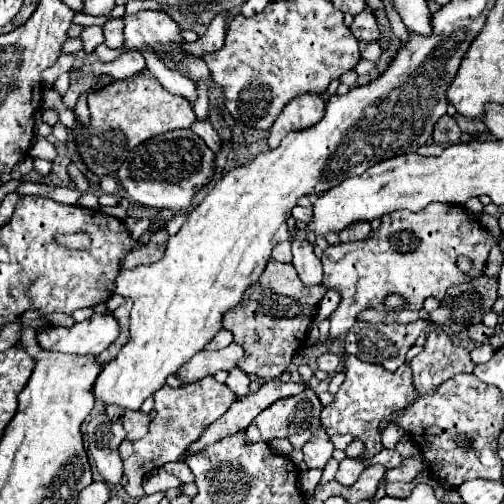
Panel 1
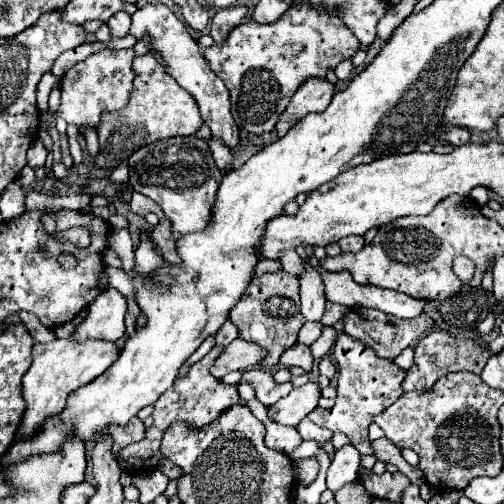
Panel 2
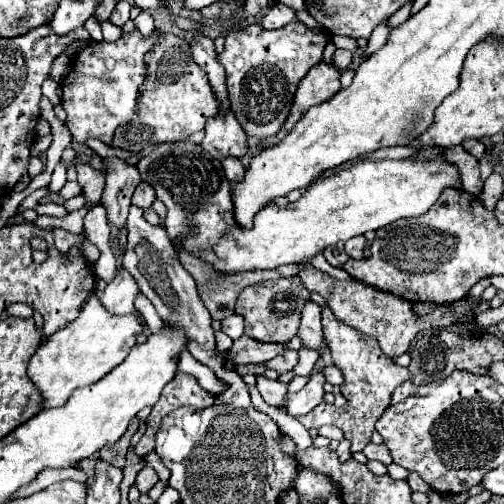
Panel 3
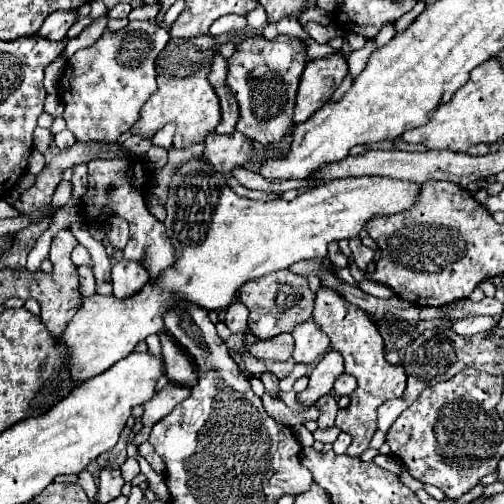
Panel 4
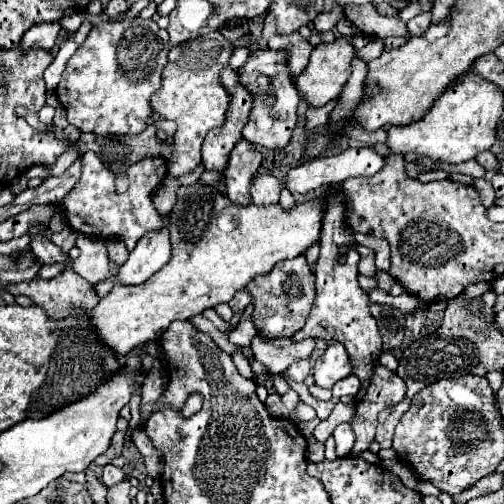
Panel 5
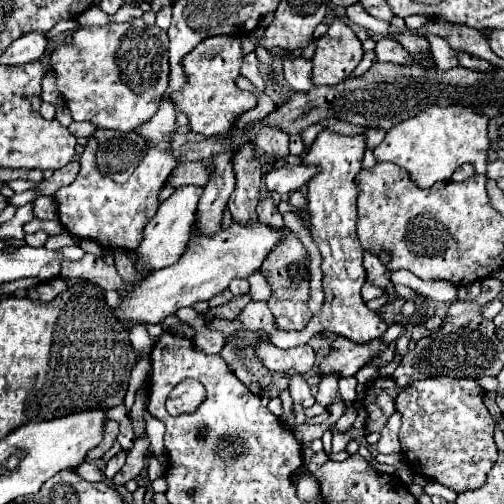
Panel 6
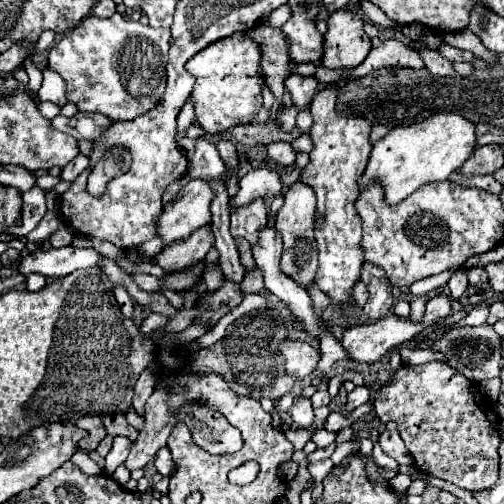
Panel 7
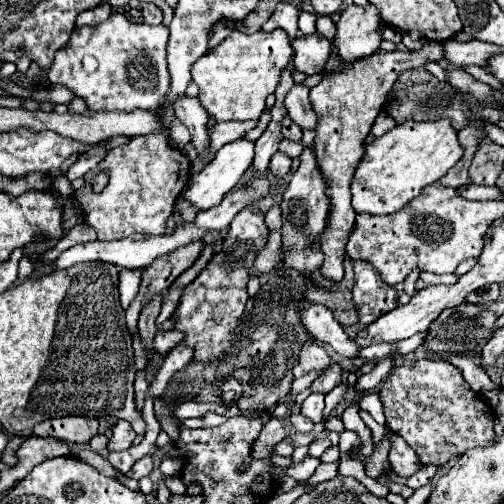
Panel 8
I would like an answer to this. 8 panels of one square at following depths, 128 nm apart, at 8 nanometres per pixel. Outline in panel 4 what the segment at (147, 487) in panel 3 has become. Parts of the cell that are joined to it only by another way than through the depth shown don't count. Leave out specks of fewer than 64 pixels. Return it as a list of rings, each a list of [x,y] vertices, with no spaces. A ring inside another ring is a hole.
[[[128,458],[124,464],[122,464],[122,478],[126,480],[126,482],[130,482],[134,476],[138,476],[140,474],[140,466],[138,466],[138,462],[134,460],[134,458]]]

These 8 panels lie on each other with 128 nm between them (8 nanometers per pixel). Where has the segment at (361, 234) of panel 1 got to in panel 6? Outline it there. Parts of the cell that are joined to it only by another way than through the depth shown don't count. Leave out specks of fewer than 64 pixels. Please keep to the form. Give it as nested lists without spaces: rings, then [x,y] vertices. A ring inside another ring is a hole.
[[[364,252],[364,268],[366,268],[366,282],[386,288],[390,284],[390,270],[378,260],[378,256]]]

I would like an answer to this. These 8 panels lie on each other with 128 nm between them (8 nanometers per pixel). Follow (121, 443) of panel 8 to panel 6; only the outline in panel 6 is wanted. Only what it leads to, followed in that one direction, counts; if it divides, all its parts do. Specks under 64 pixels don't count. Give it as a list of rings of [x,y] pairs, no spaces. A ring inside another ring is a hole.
[[[122,450],[118,456],[114,456],[112,460],[108,460],[106,470],[104,470],[104,476],[106,476],[108,480],[112,480],[112,478],[114,478],[114,474],[124,466],[124,460],[126,460],[126,452]]]

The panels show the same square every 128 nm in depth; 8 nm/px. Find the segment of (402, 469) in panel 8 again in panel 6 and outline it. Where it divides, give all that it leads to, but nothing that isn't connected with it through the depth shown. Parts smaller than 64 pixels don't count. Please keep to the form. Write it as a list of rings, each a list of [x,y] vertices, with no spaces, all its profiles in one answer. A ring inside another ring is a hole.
[[[394,412],[394,414],[388,418],[386,426],[380,430],[378,452],[382,452],[382,454],[396,454],[396,452],[400,452],[398,430],[400,430],[400,414]]]

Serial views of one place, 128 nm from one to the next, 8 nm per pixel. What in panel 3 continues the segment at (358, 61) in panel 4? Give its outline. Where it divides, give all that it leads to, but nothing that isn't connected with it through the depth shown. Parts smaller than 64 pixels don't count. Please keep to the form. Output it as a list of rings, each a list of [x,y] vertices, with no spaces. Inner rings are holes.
[[[384,20],[380,26],[376,26],[376,28],[374,28],[374,32],[372,32],[370,40],[368,40],[366,56],[370,56],[372,52],[380,50],[380,48],[386,44],[386,40],[388,40],[388,34],[390,34],[390,28],[388,28],[388,24],[386,24],[386,20]]]

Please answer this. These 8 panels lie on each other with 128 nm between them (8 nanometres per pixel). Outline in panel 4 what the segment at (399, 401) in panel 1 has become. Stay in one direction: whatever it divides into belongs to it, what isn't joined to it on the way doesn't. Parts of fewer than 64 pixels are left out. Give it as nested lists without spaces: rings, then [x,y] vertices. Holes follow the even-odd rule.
[[[322,286],[316,294],[316,304],[314,304],[312,316],[320,324],[320,328],[328,334],[332,350],[340,352],[340,356],[344,358],[344,370],[358,380],[356,390],[350,394],[350,398],[352,398],[350,406],[340,409],[335,418],[335,426],[352,436],[348,454],[358,458],[368,448],[368,444],[376,432],[378,406],[390,398],[402,396],[402,392],[406,388],[406,372],[400,364],[392,366],[384,360],[384,340],[382,340],[378,328],[370,322],[370,318],[366,316],[364,310],[346,302],[338,292]],[[268,392],[262,396],[262,402],[264,402],[264,410],[276,420],[276,422],[282,422],[284,426],[296,426],[296,424],[306,424],[310,420],[318,420],[318,408],[314,406],[310,410],[306,410],[304,414],[296,414],[292,412],[282,400],[270,396]]]

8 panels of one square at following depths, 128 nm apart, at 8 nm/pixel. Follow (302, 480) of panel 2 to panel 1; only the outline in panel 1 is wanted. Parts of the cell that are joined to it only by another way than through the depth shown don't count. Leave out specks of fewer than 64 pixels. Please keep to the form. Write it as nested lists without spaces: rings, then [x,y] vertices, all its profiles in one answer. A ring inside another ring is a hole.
[[[318,426],[312,432],[312,438],[308,440],[308,444],[302,448],[306,468],[324,468],[326,462],[332,458],[332,450],[334,450],[334,446],[332,446],[328,434],[324,432],[322,426]]]

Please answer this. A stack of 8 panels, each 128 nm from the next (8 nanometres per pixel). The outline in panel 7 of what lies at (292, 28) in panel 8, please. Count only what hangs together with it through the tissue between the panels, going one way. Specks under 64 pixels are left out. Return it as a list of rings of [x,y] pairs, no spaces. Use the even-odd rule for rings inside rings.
[[[256,24],[248,36],[260,44],[262,50],[262,70],[266,74],[268,88],[276,96],[278,102],[282,102],[284,92],[284,80],[288,78],[288,42],[280,28],[270,28],[266,24]]]

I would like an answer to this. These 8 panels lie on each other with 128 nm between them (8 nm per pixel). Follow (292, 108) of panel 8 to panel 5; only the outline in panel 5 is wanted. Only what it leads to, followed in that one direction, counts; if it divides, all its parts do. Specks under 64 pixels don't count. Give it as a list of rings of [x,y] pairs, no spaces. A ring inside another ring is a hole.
[[[294,32],[292,36],[272,36],[268,40],[268,48],[272,50],[286,48],[288,50],[288,68],[292,76],[298,76],[304,70],[304,66],[308,64],[310,52],[312,52],[312,44],[304,40],[298,32]]]

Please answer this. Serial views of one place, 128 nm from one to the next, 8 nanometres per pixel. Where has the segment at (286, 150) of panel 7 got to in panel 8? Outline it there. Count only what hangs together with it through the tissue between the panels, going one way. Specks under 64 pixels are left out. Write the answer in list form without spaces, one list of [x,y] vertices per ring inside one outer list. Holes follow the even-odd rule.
[[[276,152],[272,156],[272,160],[270,160],[270,172],[274,176],[280,176],[282,178],[282,176],[286,176],[290,172],[290,164],[292,164],[292,158],[284,156],[282,152]]]

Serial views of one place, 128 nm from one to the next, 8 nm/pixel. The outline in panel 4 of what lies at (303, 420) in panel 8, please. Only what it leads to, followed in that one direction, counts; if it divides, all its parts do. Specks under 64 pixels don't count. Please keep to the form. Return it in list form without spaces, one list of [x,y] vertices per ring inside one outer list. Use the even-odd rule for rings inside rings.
[[[310,318],[304,324],[296,326],[292,330],[292,336],[296,340],[294,354],[292,354],[296,362],[312,364],[314,360],[318,360],[318,356],[326,354],[328,348],[330,348],[328,336],[320,330],[320,326],[314,322],[314,318]]]

